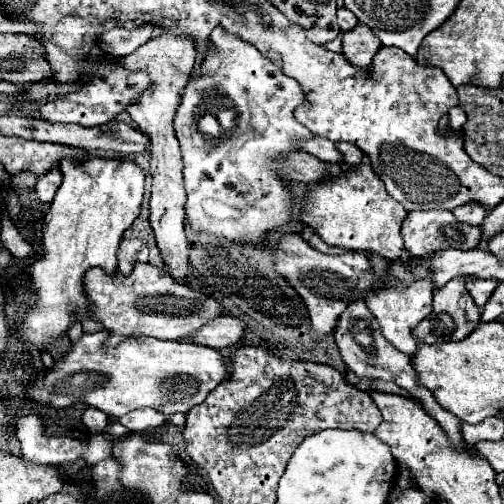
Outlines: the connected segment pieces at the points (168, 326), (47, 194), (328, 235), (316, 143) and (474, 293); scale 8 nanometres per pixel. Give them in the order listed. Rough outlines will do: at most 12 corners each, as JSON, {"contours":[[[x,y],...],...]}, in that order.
{"contours":[[[149,263],[87,271],[91,319],[115,337],[183,341],[225,315]],[[53,167],[39,177],[37,197],[51,203],[63,183],[61,169]],[[367,157],[319,183],[301,221],[327,245],[403,255],[407,211]],[[309,139],[303,151],[335,165],[343,165],[343,153],[333,141]],[[497,279],[469,281],[467,291],[483,309],[493,295]]]}

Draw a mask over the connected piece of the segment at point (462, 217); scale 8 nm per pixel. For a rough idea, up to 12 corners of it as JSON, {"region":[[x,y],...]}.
{"region":[[477,203],[453,209],[459,221],[481,225],[487,211]]}

